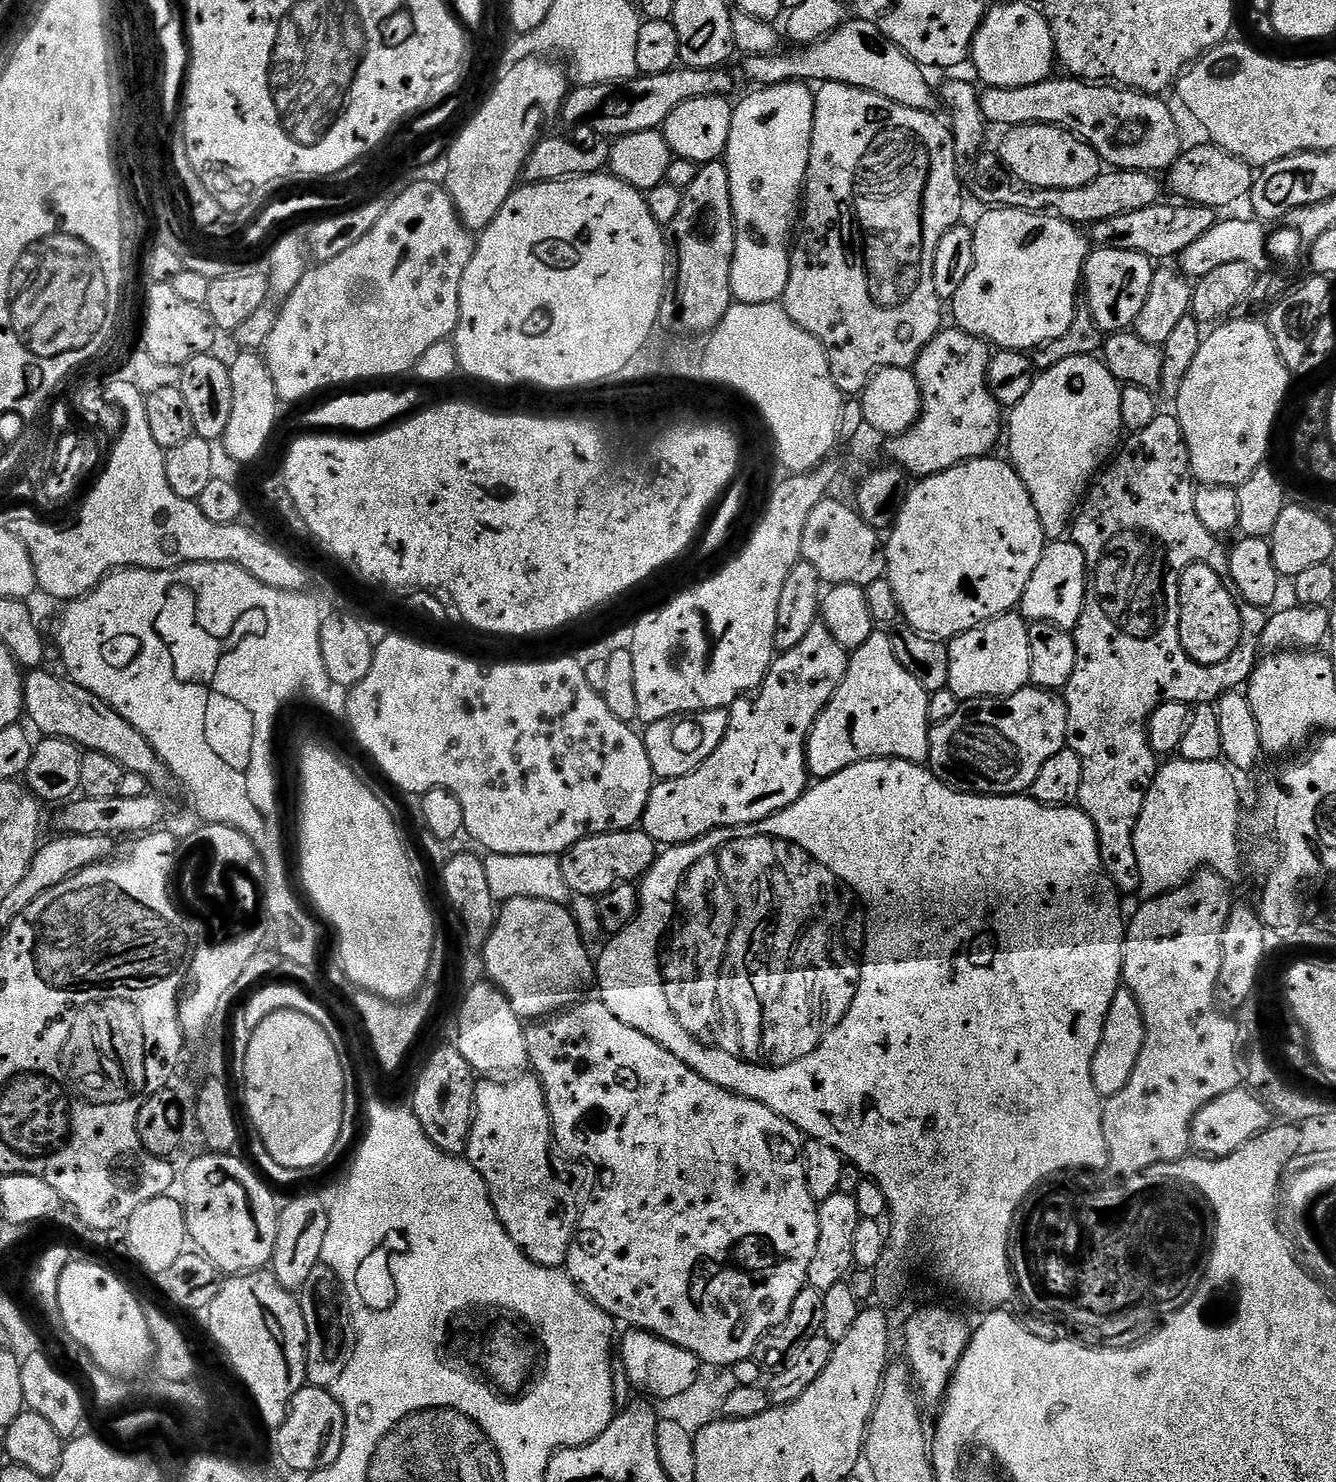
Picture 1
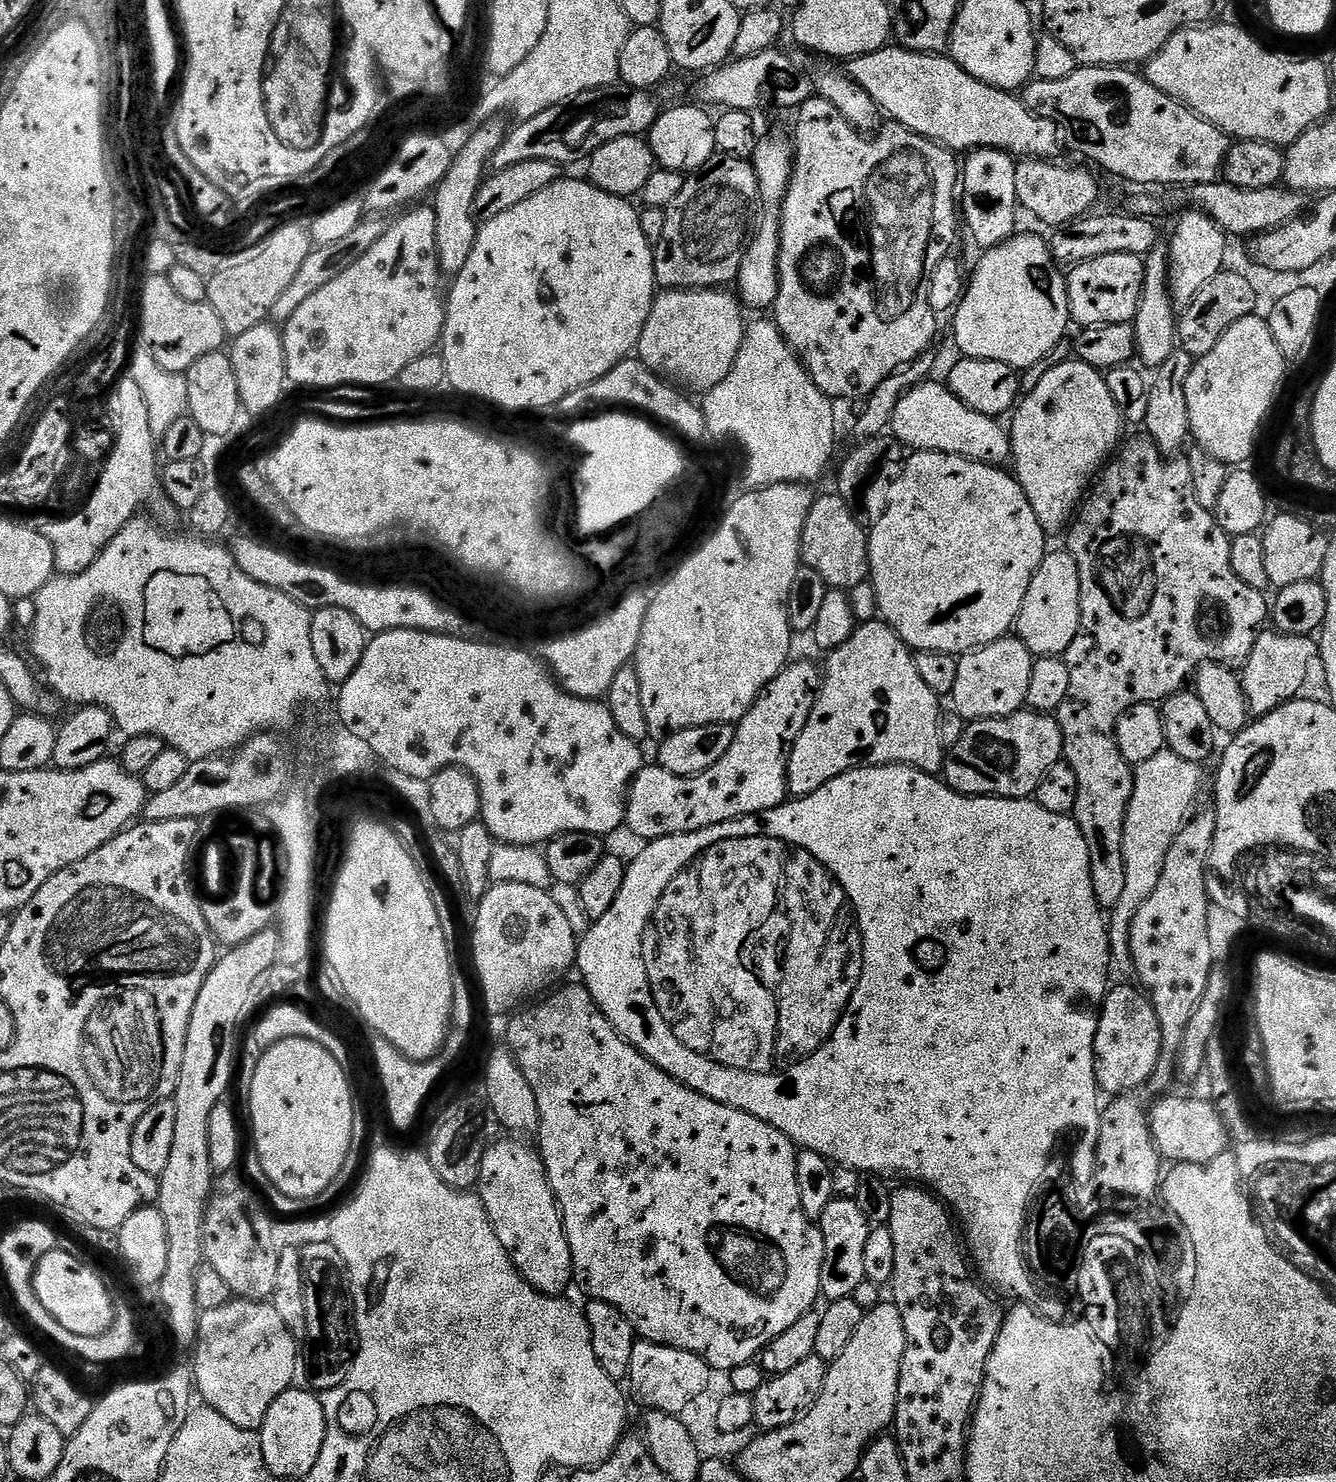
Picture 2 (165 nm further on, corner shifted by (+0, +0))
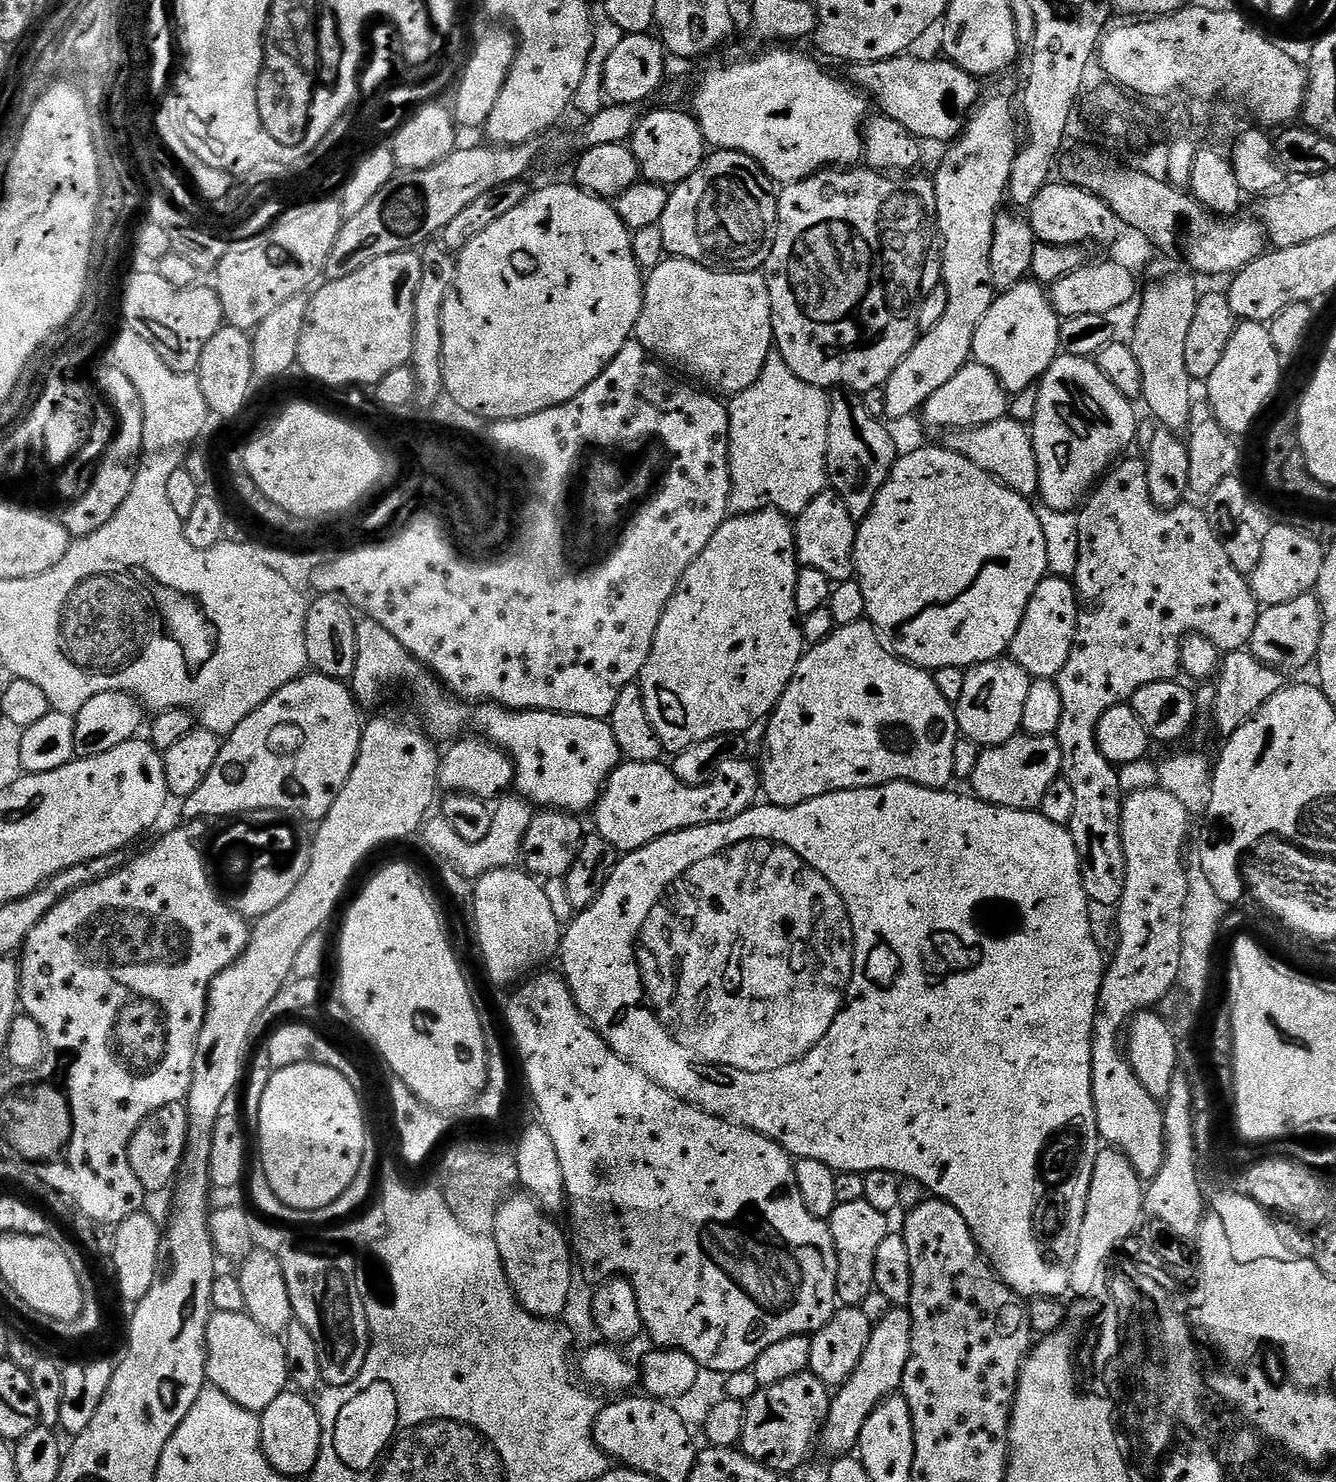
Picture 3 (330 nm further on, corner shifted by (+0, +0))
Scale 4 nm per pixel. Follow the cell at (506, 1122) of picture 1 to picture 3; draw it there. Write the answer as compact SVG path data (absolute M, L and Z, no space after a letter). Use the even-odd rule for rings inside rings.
M512 1194L500 1205L496 1221L491 1230L491 1237L498 1246L498 1254L502 1258L502 1266L506 1270L506 1278L510 1282L512 1292L520 1305L530 1314L540 1316L544 1320L556 1320L568 1308L568 1295L572 1292L572 1260L574 1264L574 1248L569 1237L555 1224L553 1217L545 1212L531 1196Z

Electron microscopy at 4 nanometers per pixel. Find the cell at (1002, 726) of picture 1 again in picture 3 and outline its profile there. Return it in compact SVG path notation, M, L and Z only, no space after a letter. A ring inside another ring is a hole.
M1015 736L1010 742L981 751L970 779L971 791L980 800L1003 808L1039 809L1050 782L1061 779L1062 750L1055 736Z

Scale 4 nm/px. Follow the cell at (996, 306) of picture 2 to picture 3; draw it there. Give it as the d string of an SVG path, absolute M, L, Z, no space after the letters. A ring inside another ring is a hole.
M1025 278L1012 289L999 293L992 301L990 310L986 310L986 318L982 318L982 322L978 322L978 330L974 330L972 360L994 370L998 382L1002 382L1002 386L1009 394L1031 388L1044 379L1044 375L1050 370L1056 357L1061 355L1060 321L1061 317L1057 316L1052 308L1049 293L1036 280Z

